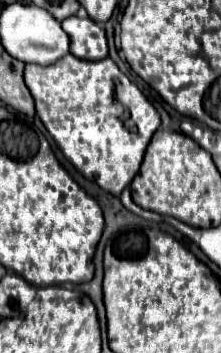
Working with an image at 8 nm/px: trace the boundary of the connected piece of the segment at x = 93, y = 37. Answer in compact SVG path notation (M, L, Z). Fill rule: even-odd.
M71 16L63 22L63 30L71 38L71 54L83 60L101 60L107 56L105 30L91 18Z

